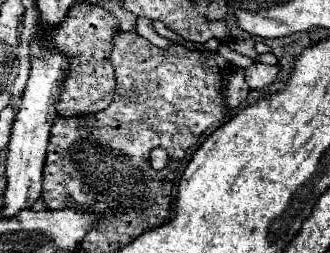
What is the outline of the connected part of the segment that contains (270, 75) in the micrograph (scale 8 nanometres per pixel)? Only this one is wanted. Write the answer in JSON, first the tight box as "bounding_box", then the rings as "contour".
{"bounding_box":[245,64,279,88],"contour":[[[251,64],[245,70],[245,80],[249,88],[265,88],[277,78],[279,68],[277,66],[267,66],[267,64]]]}

